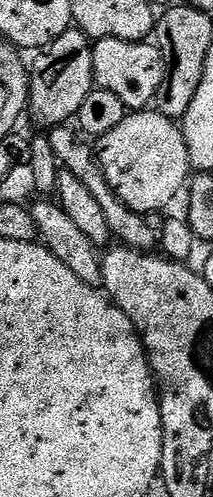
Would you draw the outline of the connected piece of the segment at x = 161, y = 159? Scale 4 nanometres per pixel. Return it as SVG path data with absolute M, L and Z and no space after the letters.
M156 109L126 114L125 119L119 121L119 125L115 125L115 129L111 129L111 133L100 136L96 153L97 159L101 162L101 168L105 170L107 185L111 185L111 189L115 189L119 201L123 201L131 209L142 213L163 210L180 191L182 194L186 190L191 179L187 145L183 141L180 126L166 115L160 115Z

